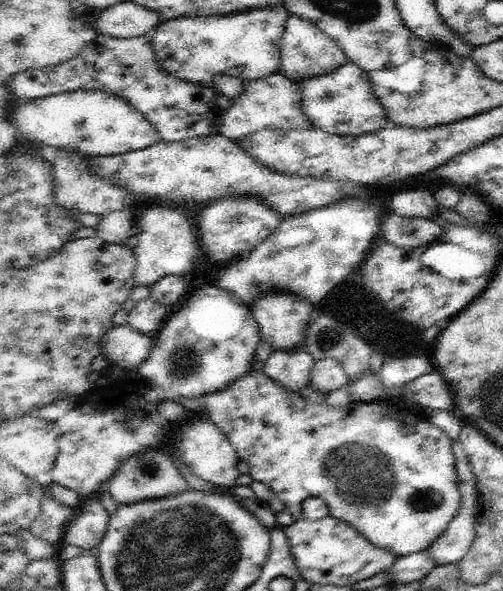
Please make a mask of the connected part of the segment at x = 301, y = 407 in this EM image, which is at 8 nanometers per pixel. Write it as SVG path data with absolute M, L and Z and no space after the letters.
M264 369L252 371L244 379L230 385L230 389L226 389L226 391L206 395L206 397L203 397L203 401L204 405L208 407L208 418L228 435L234 447L239 451L241 461L249 464L253 479L267 484L273 493L286 503L286 509L297 520L305 518L304 503L310 497L320 497L327 504L330 516L350 523L352 527L363 533L364 537L368 537L376 547L386 549L386 551L390 551L398 557L404 557L413 553L428 551L434 540L438 539L450 527L450 522L456 517L460 509L462 495L460 495L460 485L456 474L456 459L452 451L452 438L432 421L427 420L422 414L415 412L412 407L403 404L399 399L393 400L388 397L384 401L374 401L374 403L362 403L360 401L360 403L349 403L343 407L330 407L330 405L324 405L324 402L312 405L300 393L294 393L294 391L288 391L286 387L280 387L280 383L276 379L272 379Z

